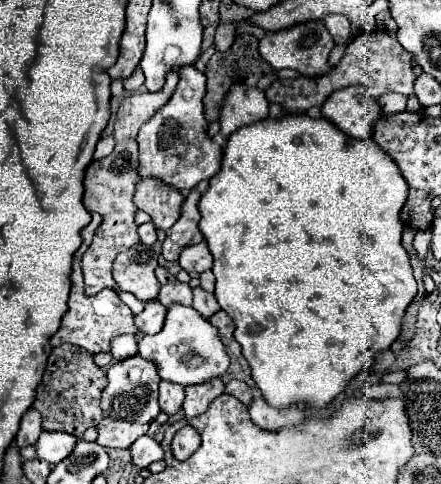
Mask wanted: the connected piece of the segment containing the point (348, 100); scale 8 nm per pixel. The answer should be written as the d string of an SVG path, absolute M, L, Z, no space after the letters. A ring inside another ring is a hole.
M358 86L334 92L322 104L322 118L334 122L344 134L352 138L372 138L374 122L380 118L380 104L370 100Z

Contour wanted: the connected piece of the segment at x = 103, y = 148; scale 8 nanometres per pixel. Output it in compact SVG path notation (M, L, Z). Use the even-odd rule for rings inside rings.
M113 135L103 136L96 145L94 159L100 160L110 155L116 145Z

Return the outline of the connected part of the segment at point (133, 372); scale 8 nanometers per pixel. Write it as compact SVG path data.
M140 354L114 362L108 372L108 386L102 394L102 410L104 418L102 424L98 424L98 444L104 448L130 448L136 438L146 434L152 420L156 420L160 408L158 408L158 384L160 376L156 372L156 366L148 360L144 360Z

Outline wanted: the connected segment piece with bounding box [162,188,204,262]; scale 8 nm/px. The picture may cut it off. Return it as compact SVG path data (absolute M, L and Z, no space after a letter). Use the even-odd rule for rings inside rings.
M194 188L190 190L190 194L186 196L184 204L182 204L182 216L180 220L168 230L168 236L162 244L162 256L168 262L176 262L182 248L184 246L192 246L202 242L202 232L198 228L200 222L200 212L198 212L198 200L200 200L200 192Z

